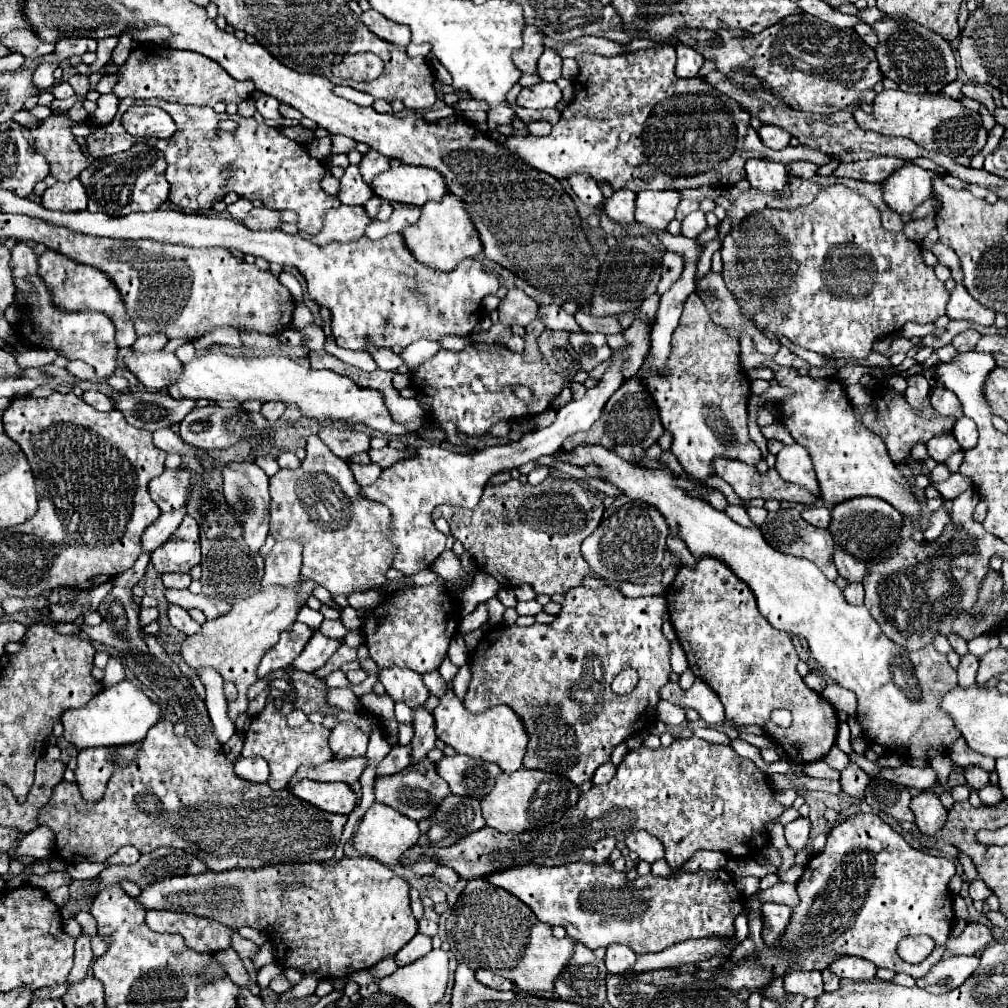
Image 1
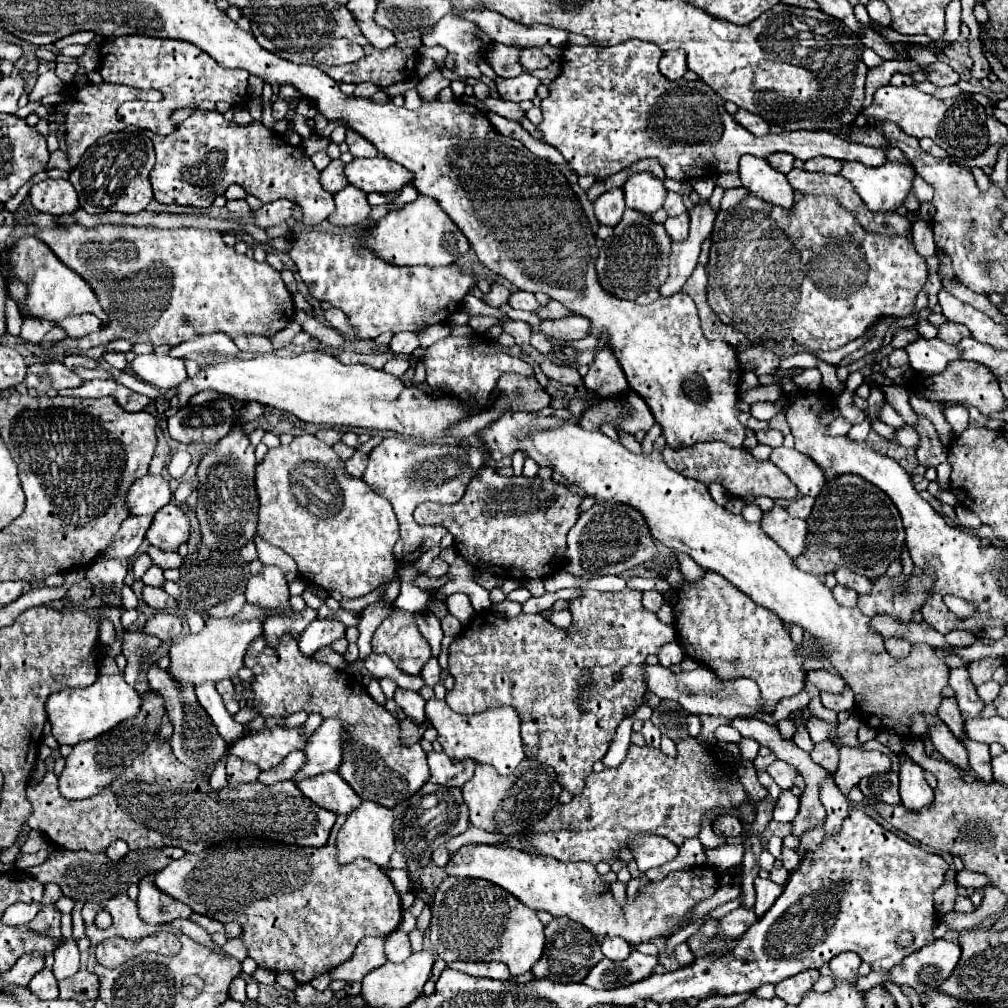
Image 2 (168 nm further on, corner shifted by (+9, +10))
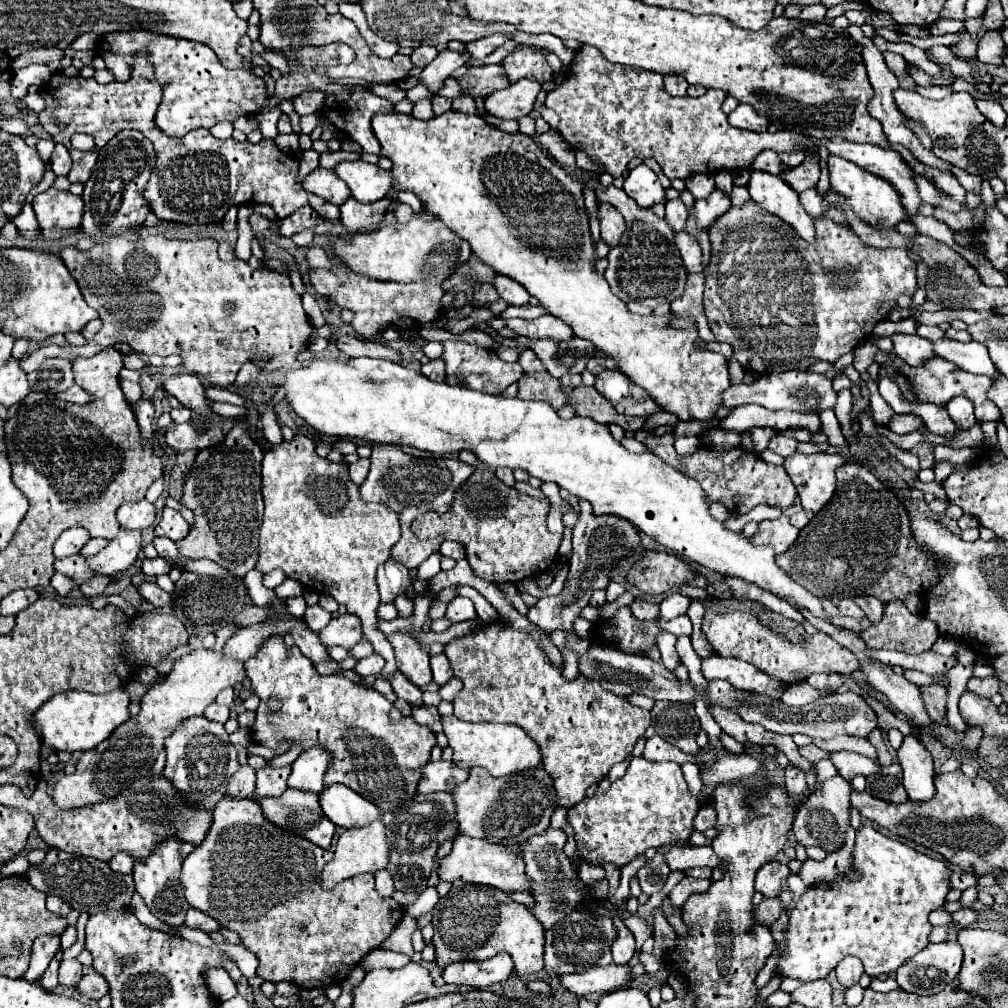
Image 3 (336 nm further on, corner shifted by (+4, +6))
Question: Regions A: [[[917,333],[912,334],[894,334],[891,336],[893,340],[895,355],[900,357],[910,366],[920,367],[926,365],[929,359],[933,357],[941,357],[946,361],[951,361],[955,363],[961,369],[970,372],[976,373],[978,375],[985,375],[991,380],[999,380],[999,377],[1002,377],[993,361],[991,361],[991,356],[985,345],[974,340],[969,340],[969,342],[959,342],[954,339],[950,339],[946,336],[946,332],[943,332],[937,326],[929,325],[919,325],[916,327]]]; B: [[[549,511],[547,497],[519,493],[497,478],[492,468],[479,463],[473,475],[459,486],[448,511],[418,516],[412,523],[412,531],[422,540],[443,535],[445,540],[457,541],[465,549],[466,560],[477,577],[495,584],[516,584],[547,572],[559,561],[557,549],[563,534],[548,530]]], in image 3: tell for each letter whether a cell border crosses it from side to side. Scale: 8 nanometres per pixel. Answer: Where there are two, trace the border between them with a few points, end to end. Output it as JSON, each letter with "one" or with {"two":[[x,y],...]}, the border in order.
{"A":{"two":[[916,334],[923,337],[933,347],[935,356]]},"B":"one"}

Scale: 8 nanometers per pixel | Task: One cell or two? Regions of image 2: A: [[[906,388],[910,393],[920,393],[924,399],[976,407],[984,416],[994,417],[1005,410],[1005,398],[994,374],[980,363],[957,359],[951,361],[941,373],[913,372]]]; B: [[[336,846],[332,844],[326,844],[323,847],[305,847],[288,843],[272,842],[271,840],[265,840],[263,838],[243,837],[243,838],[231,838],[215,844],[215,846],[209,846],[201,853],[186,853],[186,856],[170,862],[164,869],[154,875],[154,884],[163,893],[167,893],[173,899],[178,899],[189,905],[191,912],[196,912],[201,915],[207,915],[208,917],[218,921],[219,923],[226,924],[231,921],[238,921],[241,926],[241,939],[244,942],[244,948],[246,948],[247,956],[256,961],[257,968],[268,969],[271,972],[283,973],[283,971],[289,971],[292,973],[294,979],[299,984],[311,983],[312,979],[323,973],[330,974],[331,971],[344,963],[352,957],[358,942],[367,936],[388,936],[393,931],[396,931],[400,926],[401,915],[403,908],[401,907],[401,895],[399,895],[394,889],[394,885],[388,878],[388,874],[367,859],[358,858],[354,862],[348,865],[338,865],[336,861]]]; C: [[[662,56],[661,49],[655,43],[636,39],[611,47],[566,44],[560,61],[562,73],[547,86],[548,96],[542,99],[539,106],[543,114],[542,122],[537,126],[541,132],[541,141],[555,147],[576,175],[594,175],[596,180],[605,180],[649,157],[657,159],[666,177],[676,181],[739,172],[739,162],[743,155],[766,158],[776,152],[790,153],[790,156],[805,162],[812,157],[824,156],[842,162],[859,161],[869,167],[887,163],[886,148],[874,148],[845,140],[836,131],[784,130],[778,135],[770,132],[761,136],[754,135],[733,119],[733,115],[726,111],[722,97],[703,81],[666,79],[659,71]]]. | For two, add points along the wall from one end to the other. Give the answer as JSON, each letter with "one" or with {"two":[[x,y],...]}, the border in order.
{"A":"one","B":"one","C":"one"}

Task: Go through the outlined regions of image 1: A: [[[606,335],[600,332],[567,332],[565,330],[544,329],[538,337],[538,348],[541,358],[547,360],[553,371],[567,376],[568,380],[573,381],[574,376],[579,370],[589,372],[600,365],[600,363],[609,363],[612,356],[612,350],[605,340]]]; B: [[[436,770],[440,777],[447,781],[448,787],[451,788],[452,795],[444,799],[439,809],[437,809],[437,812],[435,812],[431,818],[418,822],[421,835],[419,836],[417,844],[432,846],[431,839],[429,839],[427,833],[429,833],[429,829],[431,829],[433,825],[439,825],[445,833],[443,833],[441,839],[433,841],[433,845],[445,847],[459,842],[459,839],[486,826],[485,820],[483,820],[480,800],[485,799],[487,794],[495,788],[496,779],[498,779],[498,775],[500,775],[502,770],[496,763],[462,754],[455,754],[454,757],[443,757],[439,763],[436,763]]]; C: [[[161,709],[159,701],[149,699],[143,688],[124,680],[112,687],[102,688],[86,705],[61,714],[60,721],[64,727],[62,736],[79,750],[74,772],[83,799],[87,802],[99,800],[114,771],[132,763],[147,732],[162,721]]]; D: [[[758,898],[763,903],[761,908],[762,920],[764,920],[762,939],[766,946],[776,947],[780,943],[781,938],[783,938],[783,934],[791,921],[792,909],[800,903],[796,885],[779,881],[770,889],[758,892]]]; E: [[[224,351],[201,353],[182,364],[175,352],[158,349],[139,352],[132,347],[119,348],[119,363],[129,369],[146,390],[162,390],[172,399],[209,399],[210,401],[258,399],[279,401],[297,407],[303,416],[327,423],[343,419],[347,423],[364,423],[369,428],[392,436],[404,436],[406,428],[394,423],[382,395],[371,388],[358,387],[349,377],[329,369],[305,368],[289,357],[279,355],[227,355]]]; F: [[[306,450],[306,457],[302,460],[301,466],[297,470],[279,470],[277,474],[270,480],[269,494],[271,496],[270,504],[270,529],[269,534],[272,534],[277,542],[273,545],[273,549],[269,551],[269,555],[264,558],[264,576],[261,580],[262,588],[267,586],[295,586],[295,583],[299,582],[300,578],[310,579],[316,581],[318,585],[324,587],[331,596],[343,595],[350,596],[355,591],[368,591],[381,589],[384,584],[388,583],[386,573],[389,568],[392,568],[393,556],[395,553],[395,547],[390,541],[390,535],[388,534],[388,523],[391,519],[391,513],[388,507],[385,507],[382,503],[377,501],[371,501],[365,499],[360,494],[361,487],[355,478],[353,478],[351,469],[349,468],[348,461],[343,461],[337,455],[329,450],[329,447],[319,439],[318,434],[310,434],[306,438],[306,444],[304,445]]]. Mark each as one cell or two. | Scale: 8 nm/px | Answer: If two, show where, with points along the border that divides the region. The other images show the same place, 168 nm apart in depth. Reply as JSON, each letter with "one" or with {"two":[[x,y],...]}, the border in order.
{"A":{"two":[[570,332],[570,345],[577,356],[580,369]]},"B":{"two":[[452,795],[473,796],[479,800]]},"C":{"two":[[139,744],[101,745],[81,748],[79,750]]},"D":{"two":[[763,903],[771,901],[785,904],[791,910]]},"E":{"two":[[182,364],[178,376],[164,390]]},"F":{"two":[[277,541],[279,539],[292,538],[302,545],[302,559],[299,572],[301,577]]}}

